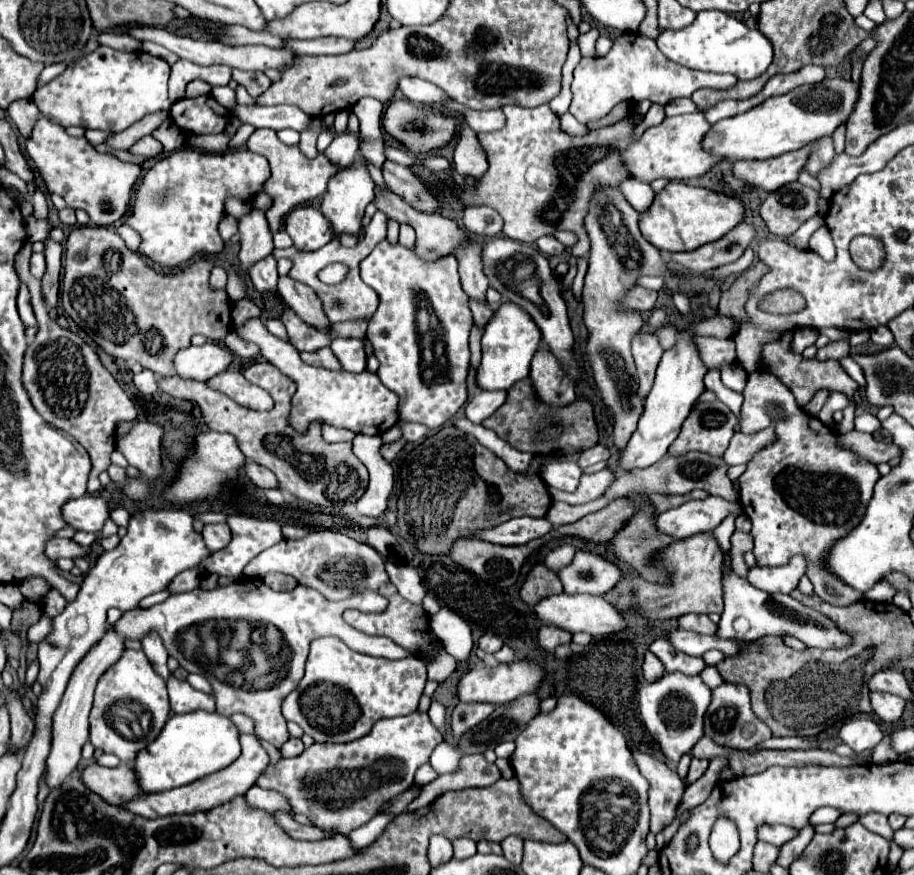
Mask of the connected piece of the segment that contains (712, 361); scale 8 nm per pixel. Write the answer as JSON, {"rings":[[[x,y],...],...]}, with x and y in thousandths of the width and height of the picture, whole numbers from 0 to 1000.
{"rings":[[[765,386],[763,391],[774,421],[789,421],[791,416],[804,411],[804,391],[798,386]]]}

